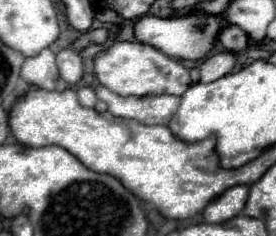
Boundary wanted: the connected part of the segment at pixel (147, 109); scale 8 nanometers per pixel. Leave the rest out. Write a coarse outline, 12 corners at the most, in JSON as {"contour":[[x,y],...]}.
{"contour":[[103,85],[95,93],[109,113],[145,125],[167,125],[177,95],[121,97]]}

